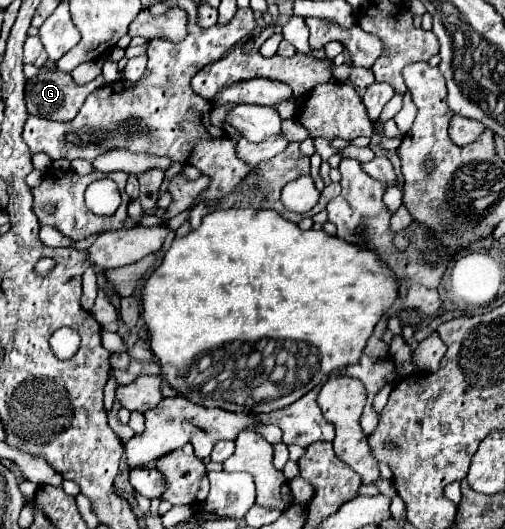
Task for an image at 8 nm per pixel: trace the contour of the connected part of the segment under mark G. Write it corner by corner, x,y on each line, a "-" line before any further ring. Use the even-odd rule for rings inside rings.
41,67
41,73
27,79
27,85
25,85
27,111
31,115
39,115
39,117
45,117
45,119
51,119
51,121
69,121
77,115
83,101
101,85
105,85
103,77
97,77
95,81
91,81
87,85
75,85
69,73
61,73
59,69
47,71
45,67

